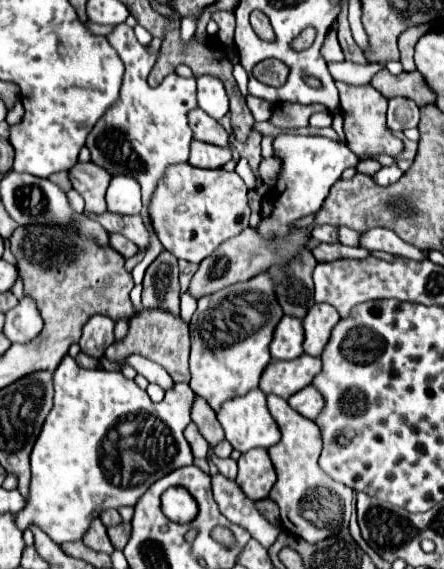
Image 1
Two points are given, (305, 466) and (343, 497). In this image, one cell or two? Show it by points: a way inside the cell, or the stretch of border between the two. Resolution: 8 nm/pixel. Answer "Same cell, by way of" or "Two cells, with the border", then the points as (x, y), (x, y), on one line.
Same cell, by way of (344, 495)

